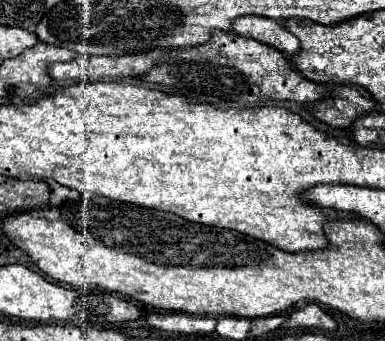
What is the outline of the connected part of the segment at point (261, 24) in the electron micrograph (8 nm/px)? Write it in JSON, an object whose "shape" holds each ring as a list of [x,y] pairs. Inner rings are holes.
{"shape":[[[238,16],[238,20],[234,20],[234,24],[232,24],[232,32],[240,34],[244,38],[252,38],[262,44],[268,44],[284,54],[296,54],[300,50],[298,38],[294,34],[290,34],[288,30],[284,30],[280,26],[280,22],[270,20],[270,18]]]}

